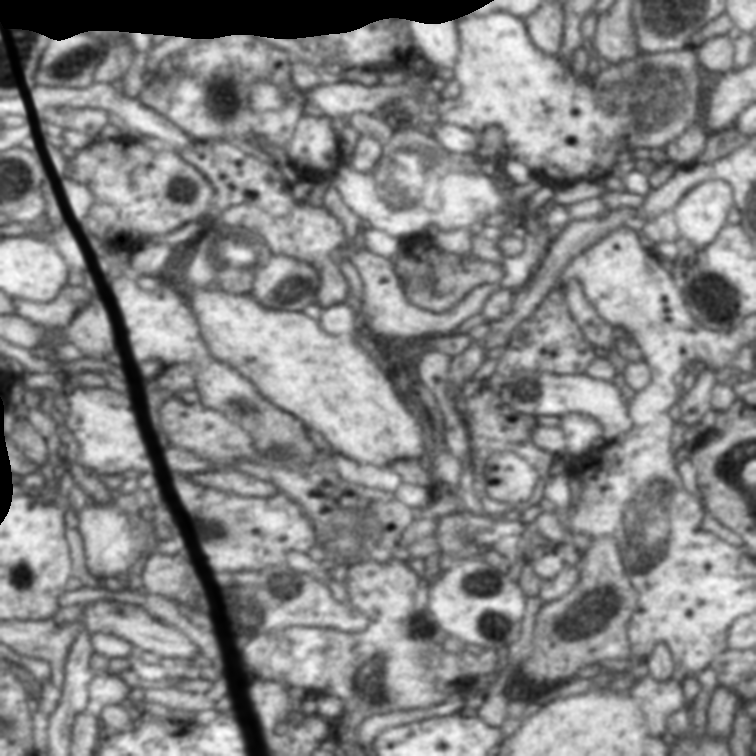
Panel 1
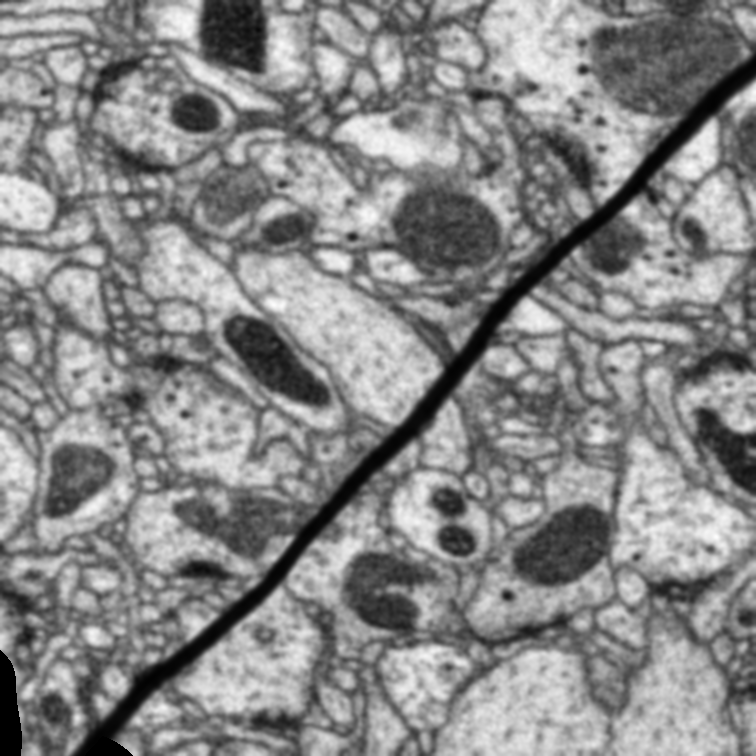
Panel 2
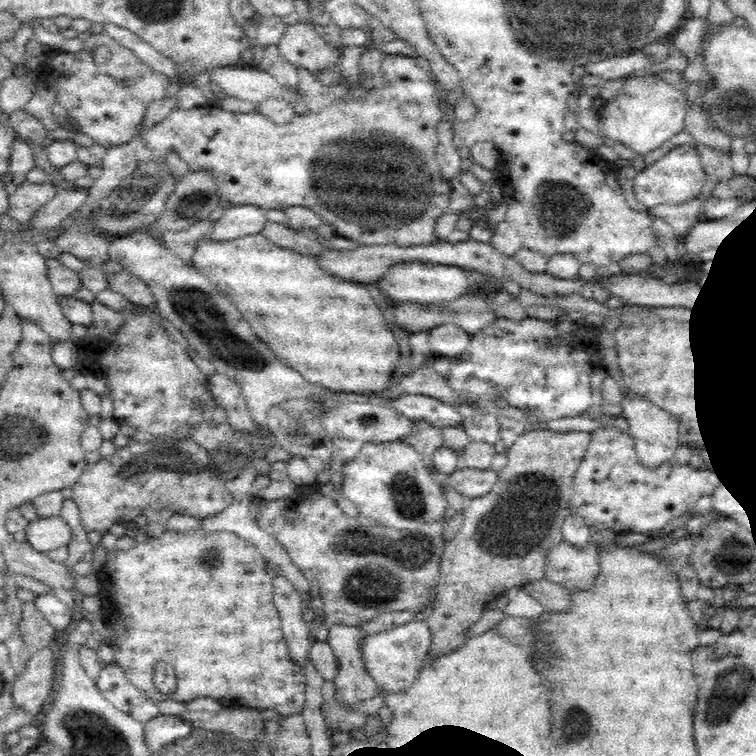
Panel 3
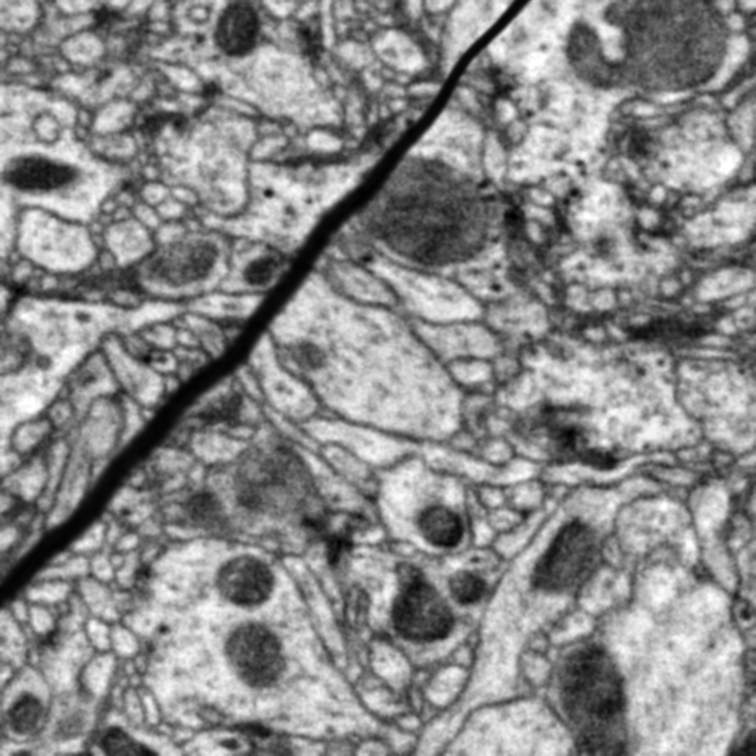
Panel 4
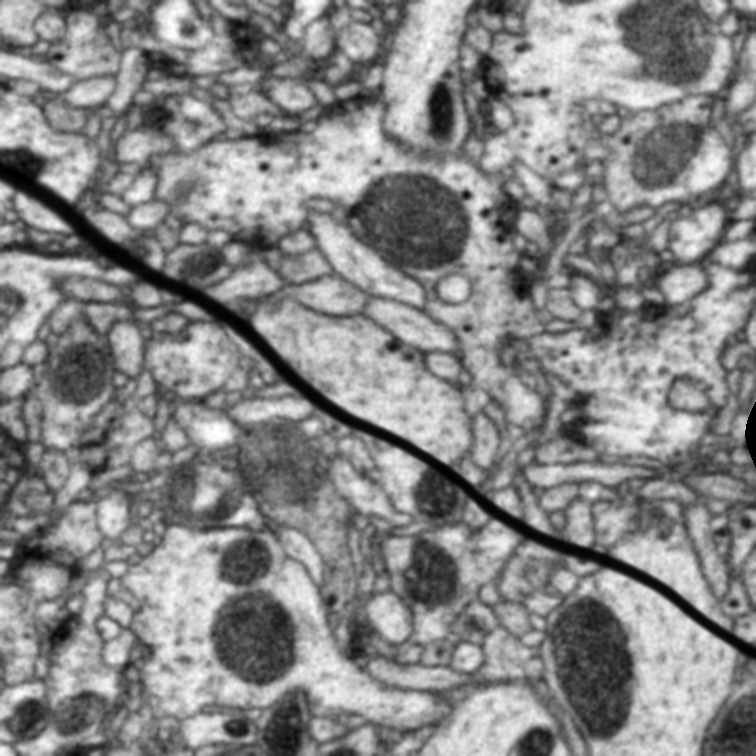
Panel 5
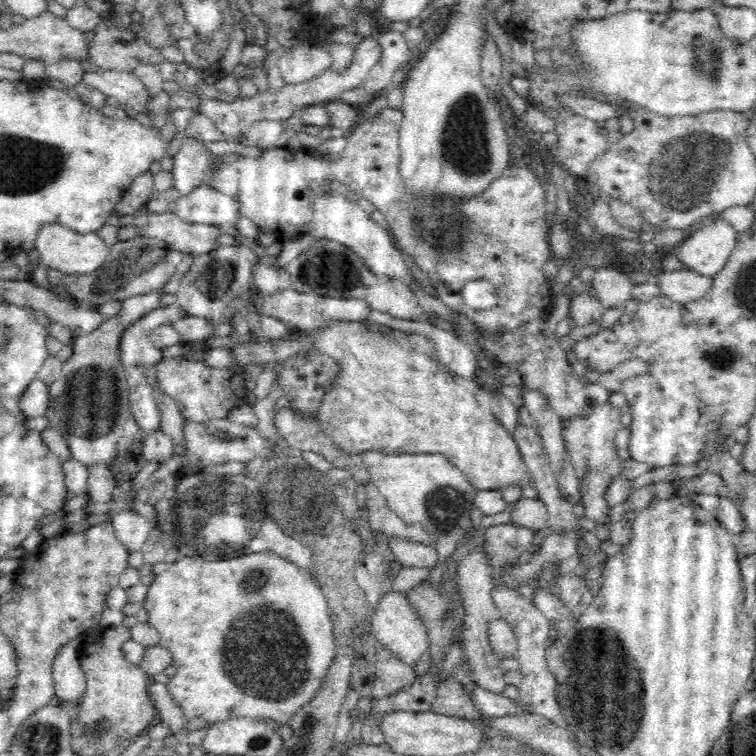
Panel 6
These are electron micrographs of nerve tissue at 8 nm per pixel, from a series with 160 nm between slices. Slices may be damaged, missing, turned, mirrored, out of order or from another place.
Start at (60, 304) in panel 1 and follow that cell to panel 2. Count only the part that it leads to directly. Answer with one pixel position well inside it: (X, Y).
(75, 228)

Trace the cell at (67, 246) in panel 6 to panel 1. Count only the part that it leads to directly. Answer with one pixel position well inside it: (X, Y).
(23, 267)

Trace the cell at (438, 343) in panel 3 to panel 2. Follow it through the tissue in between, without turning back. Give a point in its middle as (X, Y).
(503, 362)

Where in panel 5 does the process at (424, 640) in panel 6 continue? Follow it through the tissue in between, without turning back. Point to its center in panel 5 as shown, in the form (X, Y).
(388, 616)

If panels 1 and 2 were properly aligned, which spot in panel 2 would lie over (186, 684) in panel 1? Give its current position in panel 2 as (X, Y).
(153, 630)

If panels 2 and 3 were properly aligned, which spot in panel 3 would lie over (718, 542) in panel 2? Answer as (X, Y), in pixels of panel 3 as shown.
(671, 498)

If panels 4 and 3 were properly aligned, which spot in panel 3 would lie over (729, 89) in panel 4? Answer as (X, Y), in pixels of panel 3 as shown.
(675, 48)

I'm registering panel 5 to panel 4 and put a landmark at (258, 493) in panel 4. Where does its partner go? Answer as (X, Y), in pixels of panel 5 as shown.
(265, 478)

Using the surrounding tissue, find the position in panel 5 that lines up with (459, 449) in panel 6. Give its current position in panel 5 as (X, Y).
(433, 444)

